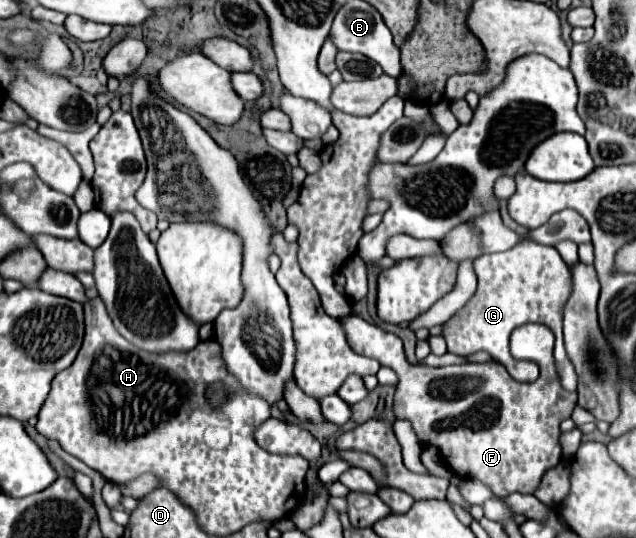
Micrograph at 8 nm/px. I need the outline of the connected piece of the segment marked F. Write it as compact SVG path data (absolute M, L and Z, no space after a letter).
M343 316L341 326L345 328L349 346L363 356L379 360L383 366L389 366L399 376L399 386L395 392L395 416L407 418L413 424L415 434L427 446L435 446L445 456L447 464L453 472L461 478L475 478L485 482L495 496L505 498L513 492L533 494L541 476L559 464L561 458L561 444L559 444L559 424L567 420L577 404L575 392L565 392L561 388L555 362L553 348L555 337L553 332L541 324L523 324L511 332L509 348L513 358L517 360L533 360L541 368L541 376L535 382L517 382L513 380L505 366L491 360L483 364L457 364L457 366L441 366L441 368L421 368L423 364L409 364L403 354L403 342L393 336L391 332L381 330L375 324L365 322L359 316Z

